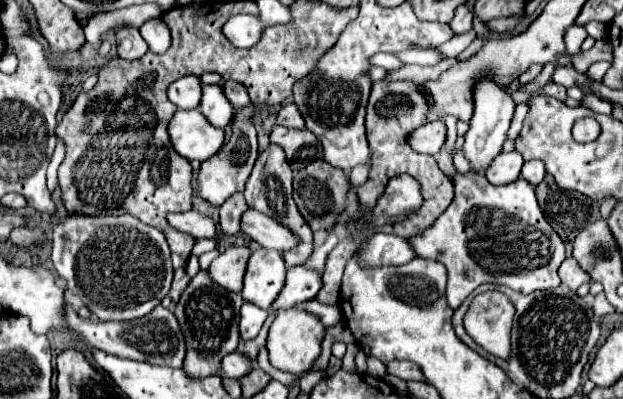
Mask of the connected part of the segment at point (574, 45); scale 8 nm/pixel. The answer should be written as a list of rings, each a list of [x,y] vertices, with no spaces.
[[[571,25],[565,33],[565,43],[567,43],[567,53],[569,55],[577,55],[581,53],[581,43],[585,41],[587,31],[583,25]]]

